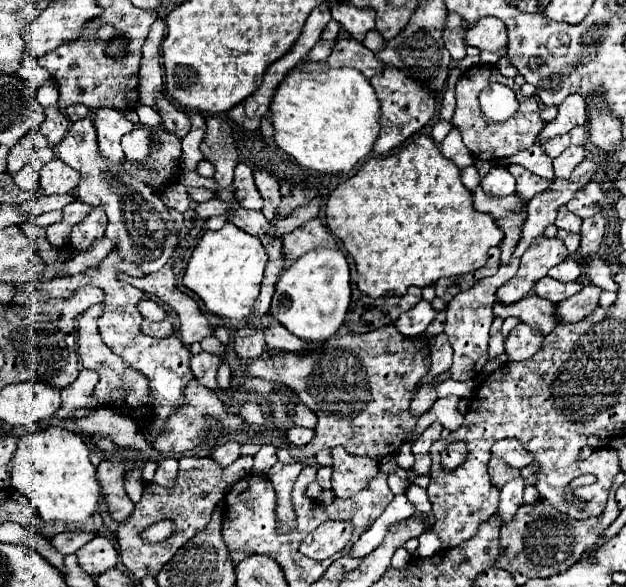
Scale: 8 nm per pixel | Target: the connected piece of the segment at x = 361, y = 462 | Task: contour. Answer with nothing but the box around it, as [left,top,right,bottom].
[332,447,378,499]

